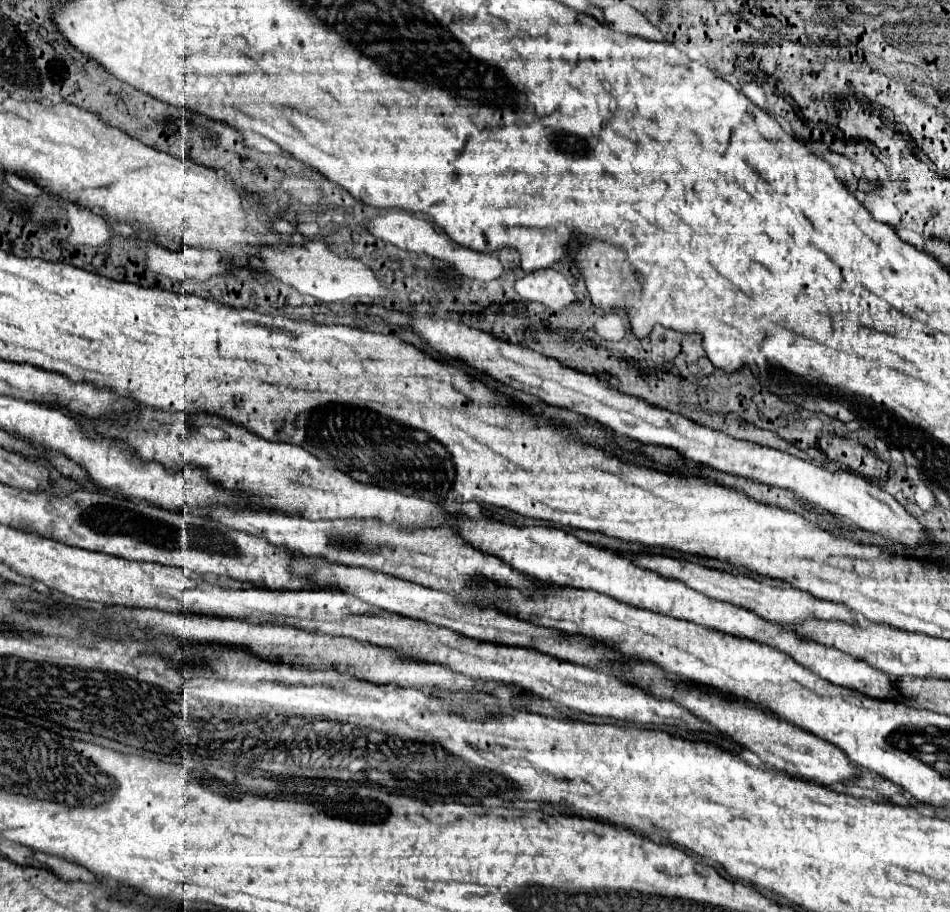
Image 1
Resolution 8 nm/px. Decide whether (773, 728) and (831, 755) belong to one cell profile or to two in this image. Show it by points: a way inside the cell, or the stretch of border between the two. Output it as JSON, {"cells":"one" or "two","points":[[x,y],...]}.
{"cells":"one","points":[[803,740]]}

